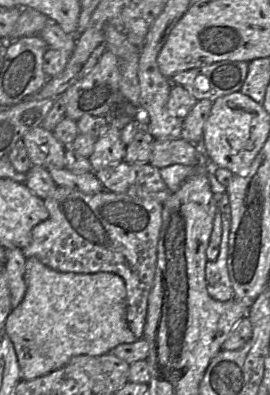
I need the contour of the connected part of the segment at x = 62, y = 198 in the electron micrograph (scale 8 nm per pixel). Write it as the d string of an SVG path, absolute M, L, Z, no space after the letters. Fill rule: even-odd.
M63 186L44 202L49 217L32 229L31 241L22 249L24 256L35 257L59 272L110 272L122 277L127 292L126 320L135 337L141 339L156 272L163 205L107 190L86 194Z

